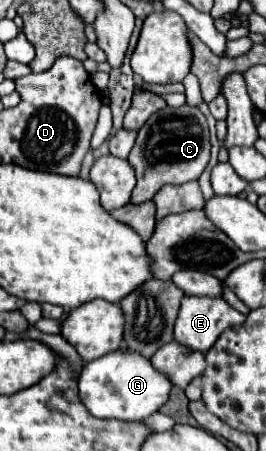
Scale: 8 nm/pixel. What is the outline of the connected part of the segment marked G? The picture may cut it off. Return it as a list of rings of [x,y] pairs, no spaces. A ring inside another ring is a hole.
[[[112,351],[82,367],[78,389],[80,389],[80,401],[94,417],[142,421],[152,413],[156,413],[160,405],[168,401],[172,383],[168,381],[168,377],[152,369],[150,359],[144,359],[132,351],[126,351],[126,353]]]

